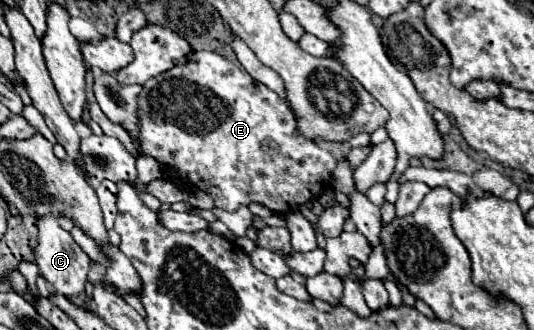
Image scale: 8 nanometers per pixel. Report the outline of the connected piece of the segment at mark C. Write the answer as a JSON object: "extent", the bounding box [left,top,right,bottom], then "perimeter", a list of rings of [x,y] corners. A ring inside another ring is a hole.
{"extent":[34,214,90,296],"perimeter":[[[52,214],[36,218],[38,226],[38,246],[34,248],[34,256],[40,268],[40,274],[50,282],[50,286],[64,296],[78,296],[84,292],[86,274],[90,266],[90,258],[82,252],[82,248],[72,240],[70,232],[62,230]]]}

